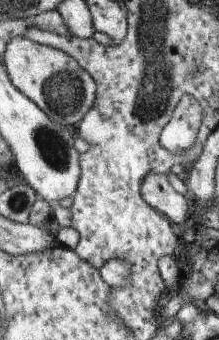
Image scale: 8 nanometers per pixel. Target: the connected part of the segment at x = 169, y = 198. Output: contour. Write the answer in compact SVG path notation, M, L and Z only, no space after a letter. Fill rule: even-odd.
M149 173L142 184L142 193L145 200L178 227L184 229L188 215L190 215L191 197L181 195L170 185L168 173Z

